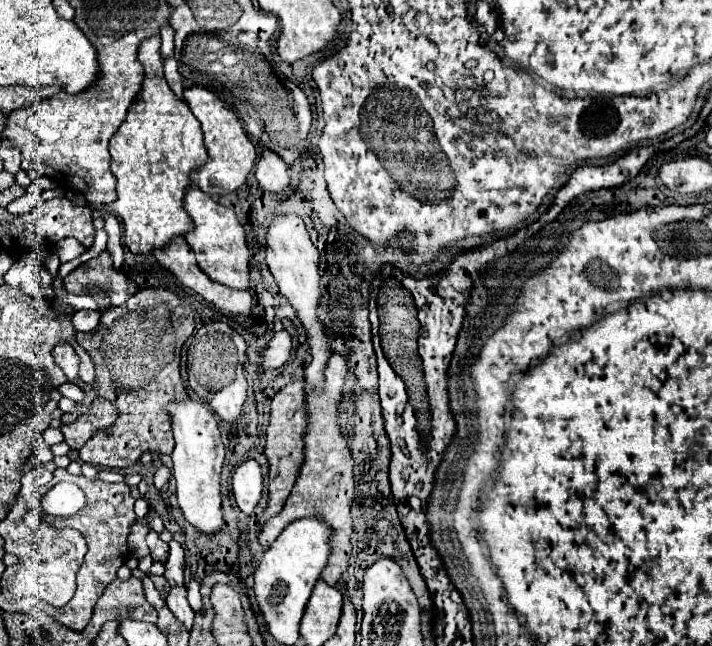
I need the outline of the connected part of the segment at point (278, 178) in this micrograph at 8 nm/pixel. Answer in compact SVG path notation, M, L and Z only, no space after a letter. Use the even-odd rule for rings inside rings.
M262 145L262 155L256 165L256 179L260 187L268 193L284 193L290 187L288 165L278 153Z

